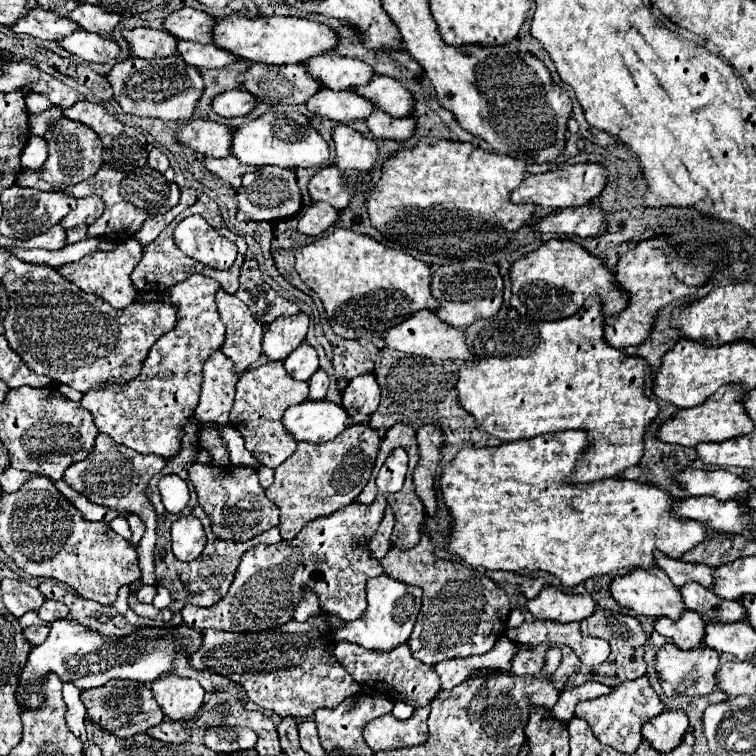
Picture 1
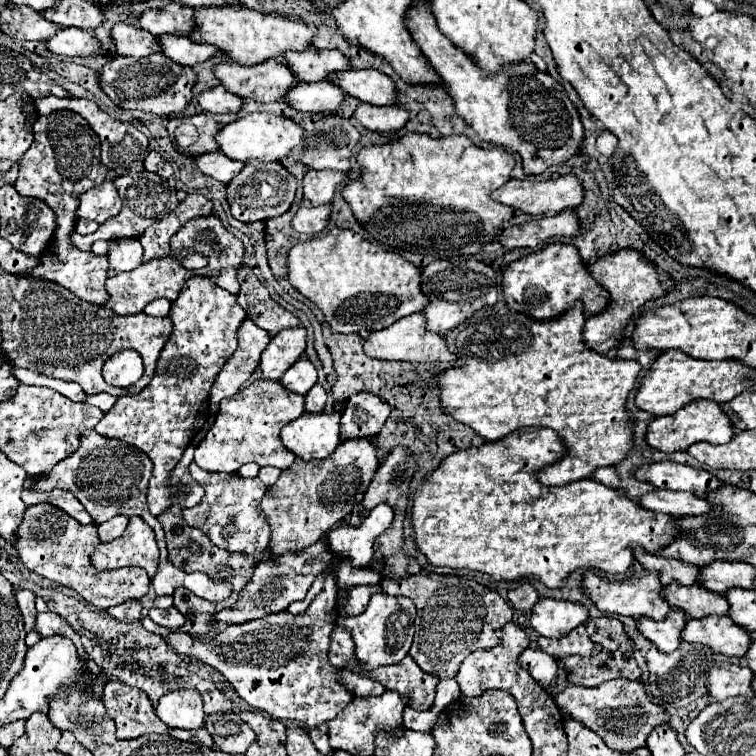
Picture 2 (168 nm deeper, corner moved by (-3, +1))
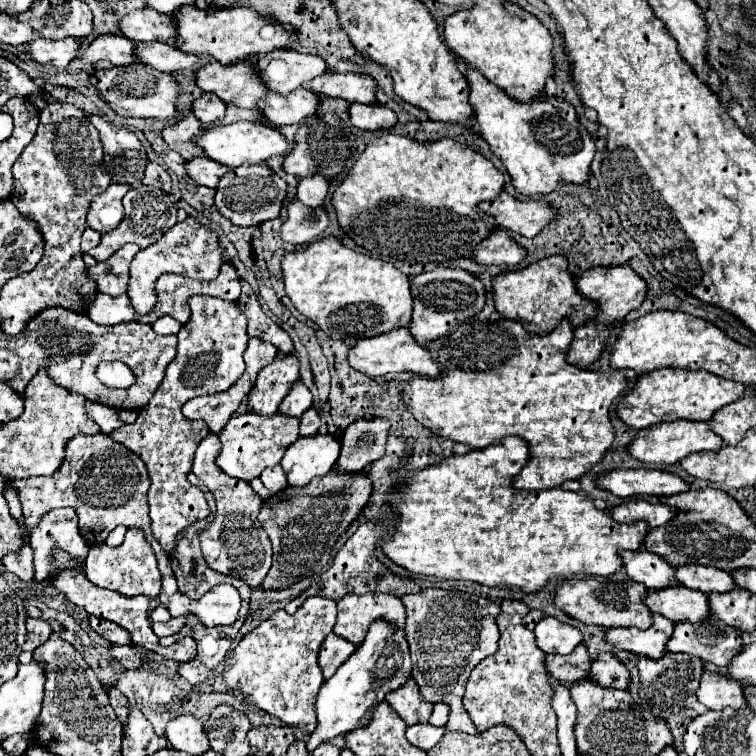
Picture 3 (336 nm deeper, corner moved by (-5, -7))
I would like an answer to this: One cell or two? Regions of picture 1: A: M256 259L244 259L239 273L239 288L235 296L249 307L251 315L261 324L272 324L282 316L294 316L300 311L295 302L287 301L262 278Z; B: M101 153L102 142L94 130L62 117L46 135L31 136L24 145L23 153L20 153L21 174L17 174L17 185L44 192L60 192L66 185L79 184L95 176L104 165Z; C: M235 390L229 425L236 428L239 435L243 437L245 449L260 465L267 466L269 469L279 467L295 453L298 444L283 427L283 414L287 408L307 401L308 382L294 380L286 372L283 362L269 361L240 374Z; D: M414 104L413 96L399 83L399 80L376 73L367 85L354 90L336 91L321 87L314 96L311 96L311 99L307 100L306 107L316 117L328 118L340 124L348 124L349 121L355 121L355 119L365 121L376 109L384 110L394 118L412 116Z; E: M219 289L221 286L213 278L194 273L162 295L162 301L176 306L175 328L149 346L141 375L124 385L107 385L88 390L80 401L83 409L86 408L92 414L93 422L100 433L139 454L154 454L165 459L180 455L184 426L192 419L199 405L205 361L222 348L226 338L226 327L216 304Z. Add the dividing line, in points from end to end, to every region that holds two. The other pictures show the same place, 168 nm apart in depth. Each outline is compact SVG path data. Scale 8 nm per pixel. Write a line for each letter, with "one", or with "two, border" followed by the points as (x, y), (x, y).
A: one
B: two, border (43, 137), (47, 155), (41, 169), (36, 171), (30, 167), (21, 167)
C: one
D: two, border (353, 90), (364, 97), (375, 109)
E: one

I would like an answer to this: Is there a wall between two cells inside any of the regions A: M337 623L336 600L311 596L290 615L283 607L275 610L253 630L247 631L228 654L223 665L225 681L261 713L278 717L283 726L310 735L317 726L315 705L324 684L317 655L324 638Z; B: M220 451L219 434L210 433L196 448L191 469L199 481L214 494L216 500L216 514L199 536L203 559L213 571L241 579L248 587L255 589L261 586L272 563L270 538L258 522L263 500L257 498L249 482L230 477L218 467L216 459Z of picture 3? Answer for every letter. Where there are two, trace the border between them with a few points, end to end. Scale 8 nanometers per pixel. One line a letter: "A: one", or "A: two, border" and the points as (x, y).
A: one
B: one

